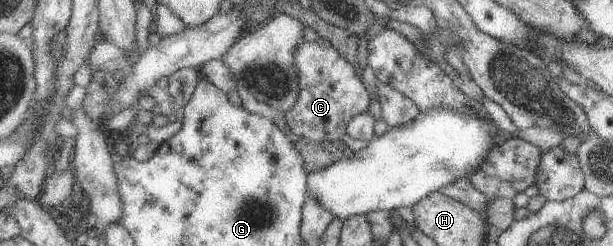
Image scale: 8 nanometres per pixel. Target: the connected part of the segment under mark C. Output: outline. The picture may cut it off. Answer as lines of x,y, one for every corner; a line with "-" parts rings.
323,37
314,42
301,41
299,48
295,49
294,60
299,95
295,107
284,113
288,128
307,141
341,141
347,133
349,120
368,111
372,95
355,73
355,67

